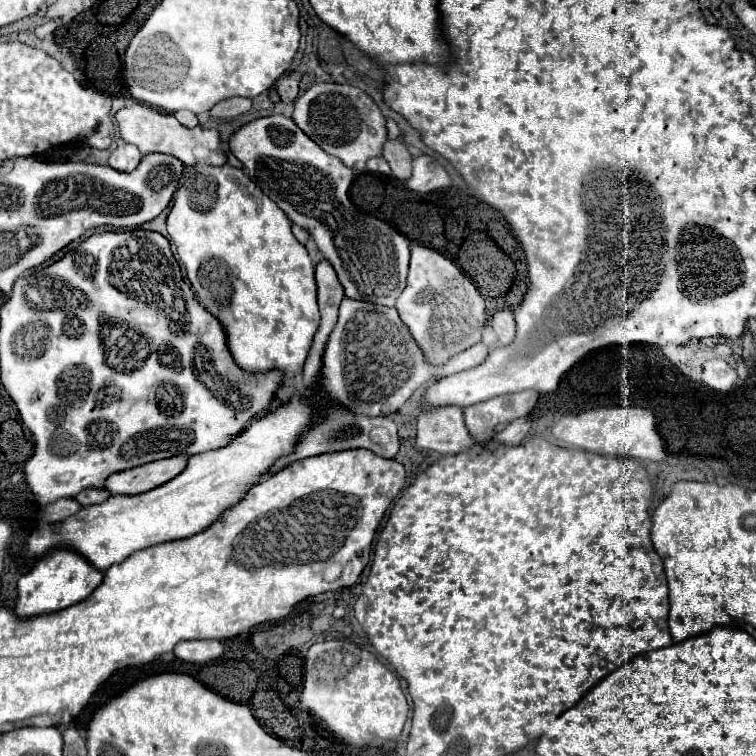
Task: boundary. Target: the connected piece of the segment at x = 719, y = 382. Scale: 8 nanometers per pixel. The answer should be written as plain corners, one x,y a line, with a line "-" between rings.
713,359
703,365
703,383
715,391
733,391
737,383
737,371
723,359

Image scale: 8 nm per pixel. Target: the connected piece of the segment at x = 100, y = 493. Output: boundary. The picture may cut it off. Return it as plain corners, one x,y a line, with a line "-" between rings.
85,489
85,491
81,491
75,499
81,503
81,505
97,505
97,503
101,503
101,501
105,501
105,499
109,499
109,491
107,489

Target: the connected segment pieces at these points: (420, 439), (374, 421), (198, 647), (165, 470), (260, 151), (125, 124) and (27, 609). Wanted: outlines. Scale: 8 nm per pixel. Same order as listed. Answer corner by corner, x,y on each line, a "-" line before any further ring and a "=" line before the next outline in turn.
441,407
417,415
417,447
422,451
455,455
469,451
475,443
475,437
465,427
461,407
=
325,407
321,415
323,415
323,419
301,437
295,453
285,457
285,459
279,459
279,463
275,463
273,473
287,467
289,463
293,463
297,459
321,455
321,453
327,453
327,451
343,451
343,449
365,447
365,449
371,449
373,453
377,453
385,459
395,459
395,455
399,453
399,437
395,433
395,423
387,417
353,415
353,413
349,413
345,409
339,409
339,407
=
183,641
173,649
173,653
187,663
209,663
223,655
223,643
221,641
=
169,457
153,463
145,463
141,467
131,467
129,471
115,471
107,481
107,489
113,495
137,495
149,489
159,487
161,483
173,479
181,469
185,469
187,457
=
271,115
255,119
247,125
243,125
239,131
235,131
229,139
231,153
243,163
249,179
271,199
277,203
279,209
285,211
285,215
309,231
309,235
315,239
319,251
323,257
331,261
331,265
337,271
337,277
345,289
345,297
369,301
375,305
395,307
397,297
405,289
407,271
409,271
409,247
411,241
399,233
393,225
361,213
349,199
349,187
353,181
353,171
345,167
337,157
325,153
313,139
309,139
295,123
293,119
287,119
285,115
=
133,103
129,107
123,107
117,111
117,123
121,131
121,139
125,143
133,143
139,147
143,155
147,153
167,153
175,155
181,159
185,165
195,165
195,163
209,163
209,165
223,165
225,163
225,153
219,149
219,133
215,129
205,129
205,127
183,127
173,115
169,113
159,113
151,107
145,107
141,103
=
55,547
55,551
45,553
45,557
37,559
35,565
19,579
17,583
17,603
15,613
19,617
33,617
41,613
51,613
75,605
87,599
93,589
103,581
103,573
95,569
85,557
81,557
71,547

